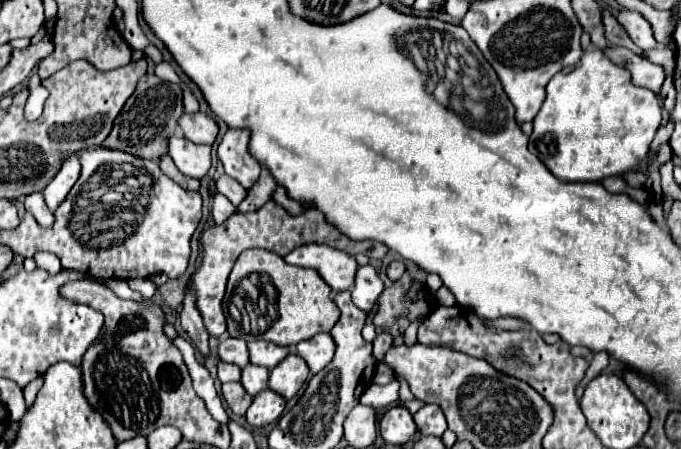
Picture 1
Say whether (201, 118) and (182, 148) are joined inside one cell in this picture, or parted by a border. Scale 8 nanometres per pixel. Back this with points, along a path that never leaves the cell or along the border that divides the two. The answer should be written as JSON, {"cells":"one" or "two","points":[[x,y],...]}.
{"cells":"two","points":[[180,134],[183,135],[186,139],[192,141],[192,143],[206,144],[211,146]]}

